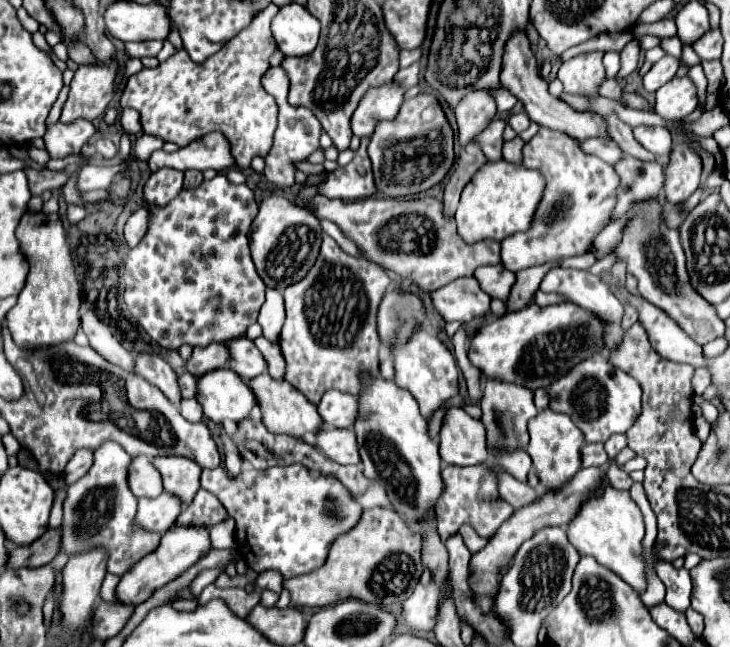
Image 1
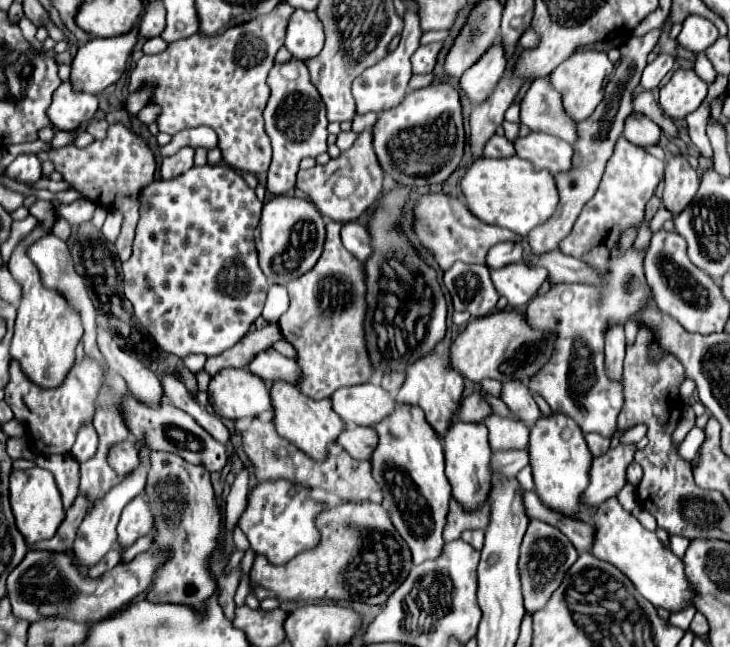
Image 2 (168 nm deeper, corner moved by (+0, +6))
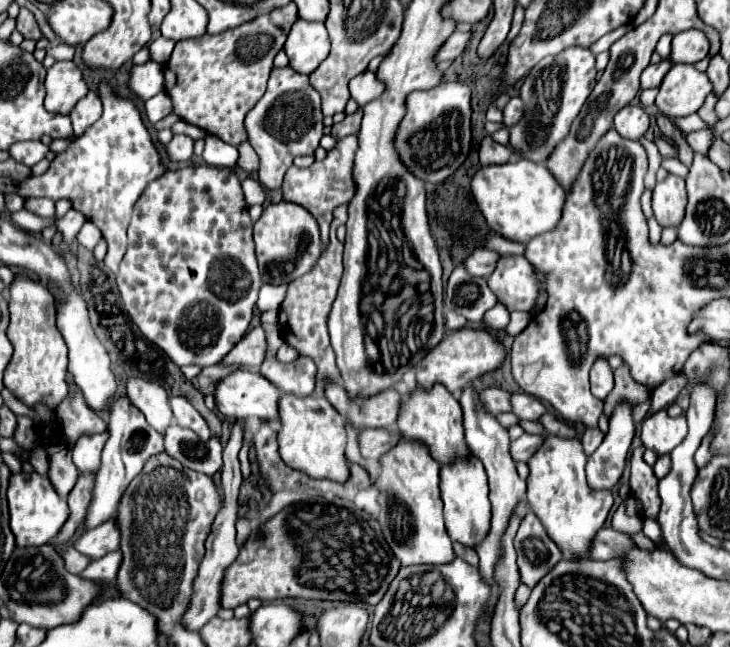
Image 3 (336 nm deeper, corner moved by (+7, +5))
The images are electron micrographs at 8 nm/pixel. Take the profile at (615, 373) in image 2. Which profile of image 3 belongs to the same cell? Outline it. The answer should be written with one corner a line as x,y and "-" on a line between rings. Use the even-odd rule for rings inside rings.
604,358
596,360
596,364
592,366
590,384
592,384
592,394
600,400
604,400
606,394
610,394
610,390
614,388
614,374

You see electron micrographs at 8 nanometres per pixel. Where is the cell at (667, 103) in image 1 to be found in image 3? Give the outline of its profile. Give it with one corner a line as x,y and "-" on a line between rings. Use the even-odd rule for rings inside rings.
674,64
662,80
656,96
656,108
668,118
694,114
712,92
710,80
690,64

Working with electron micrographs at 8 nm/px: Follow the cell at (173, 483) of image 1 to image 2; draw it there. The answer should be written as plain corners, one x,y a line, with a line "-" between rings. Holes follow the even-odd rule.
153,451
149,461
151,469
145,493
149,495
147,499
155,515
155,545
161,549
173,549
173,557
157,571
147,599
153,603
185,603
201,607
217,587
207,571
207,559
217,547
221,521
209,471
203,465
189,465
185,459
165,451

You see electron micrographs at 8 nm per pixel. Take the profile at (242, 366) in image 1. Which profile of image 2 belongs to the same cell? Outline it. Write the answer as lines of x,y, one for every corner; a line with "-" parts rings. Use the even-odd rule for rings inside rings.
265,349
263,353
257,353
257,357
253,357
253,361
247,365
247,369
253,375
261,377
265,383
273,383
277,379
297,383
297,379
299,379
297,363
283,357
275,349

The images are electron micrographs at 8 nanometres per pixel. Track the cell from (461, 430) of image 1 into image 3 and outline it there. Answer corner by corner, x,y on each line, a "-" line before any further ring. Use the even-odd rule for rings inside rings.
474,456
466,462
442,466
440,470
440,490
444,500
444,524
452,542
476,548
490,532
490,500
488,500
488,480
482,462

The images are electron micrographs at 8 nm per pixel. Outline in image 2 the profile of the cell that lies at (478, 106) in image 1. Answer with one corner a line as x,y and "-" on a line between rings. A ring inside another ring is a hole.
497,43
471,69
467,69
461,75
459,85
473,107
481,105
481,101
485,101
489,93
493,93
505,69
507,69
507,59
505,59
503,47

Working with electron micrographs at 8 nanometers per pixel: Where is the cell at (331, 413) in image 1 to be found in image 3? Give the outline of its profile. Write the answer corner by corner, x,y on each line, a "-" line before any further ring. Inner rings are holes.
326,378
326,398
356,428
390,428
398,420
402,396
390,388
374,398
350,400
346,390

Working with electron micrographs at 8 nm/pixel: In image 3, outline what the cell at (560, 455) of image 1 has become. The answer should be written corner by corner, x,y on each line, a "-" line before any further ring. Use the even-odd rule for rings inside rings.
546,434
540,450
530,458
530,476
528,476
528,506
542,522
546,534
560,546
564,556
574,560
588,560
590,542
594,534
604,526
606,516
614,504
612,492
594,492
588,486
584,466
586,454
580,440
560,438

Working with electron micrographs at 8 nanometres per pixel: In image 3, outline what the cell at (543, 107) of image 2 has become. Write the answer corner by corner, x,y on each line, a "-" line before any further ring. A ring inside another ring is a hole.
518,96
510,98
510,102
506,104
506,108
502,112
504,112
504,124
510,128
514,122
518,122
522,118
522,100

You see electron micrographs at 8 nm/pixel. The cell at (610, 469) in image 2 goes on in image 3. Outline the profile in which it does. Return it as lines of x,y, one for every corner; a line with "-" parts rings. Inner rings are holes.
614,406
614,414
608,420
608,432
604,442
588,456
586,476
588,484
598,490
610,490
618,484
624,468
628,448
634,438
634,420
632,420
632,406

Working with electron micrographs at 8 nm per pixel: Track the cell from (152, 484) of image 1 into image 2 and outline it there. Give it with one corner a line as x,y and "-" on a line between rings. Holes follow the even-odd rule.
127,439
121,445
117,445
115,449
111,449
109,465
117,471
119,477
127,477
129,473
133,473
133,469
137,469
137,465
141,465
139,451
135,449
133,439

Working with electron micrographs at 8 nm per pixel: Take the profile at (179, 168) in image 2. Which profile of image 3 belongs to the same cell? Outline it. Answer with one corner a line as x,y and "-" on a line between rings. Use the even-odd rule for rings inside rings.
176,134
168,144
168,154
172,162
186,162
194,154
194,140
186,138
184,134

